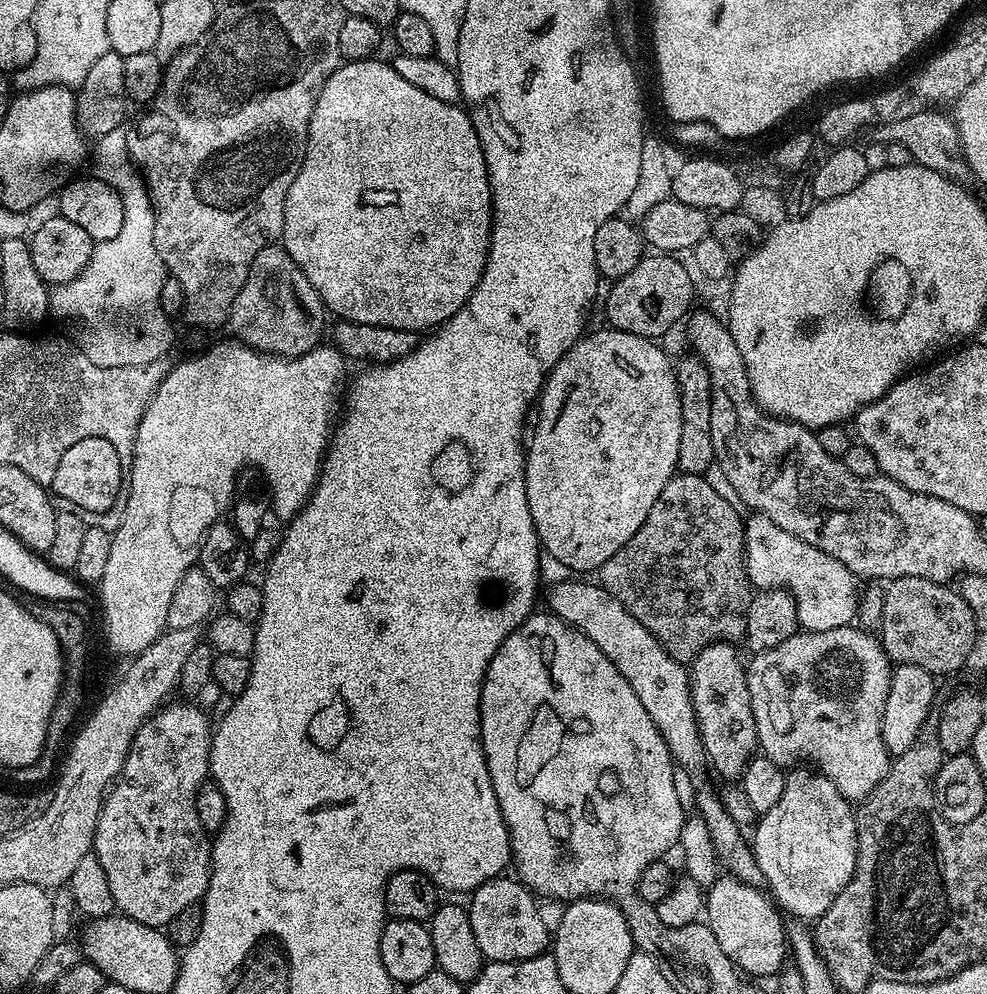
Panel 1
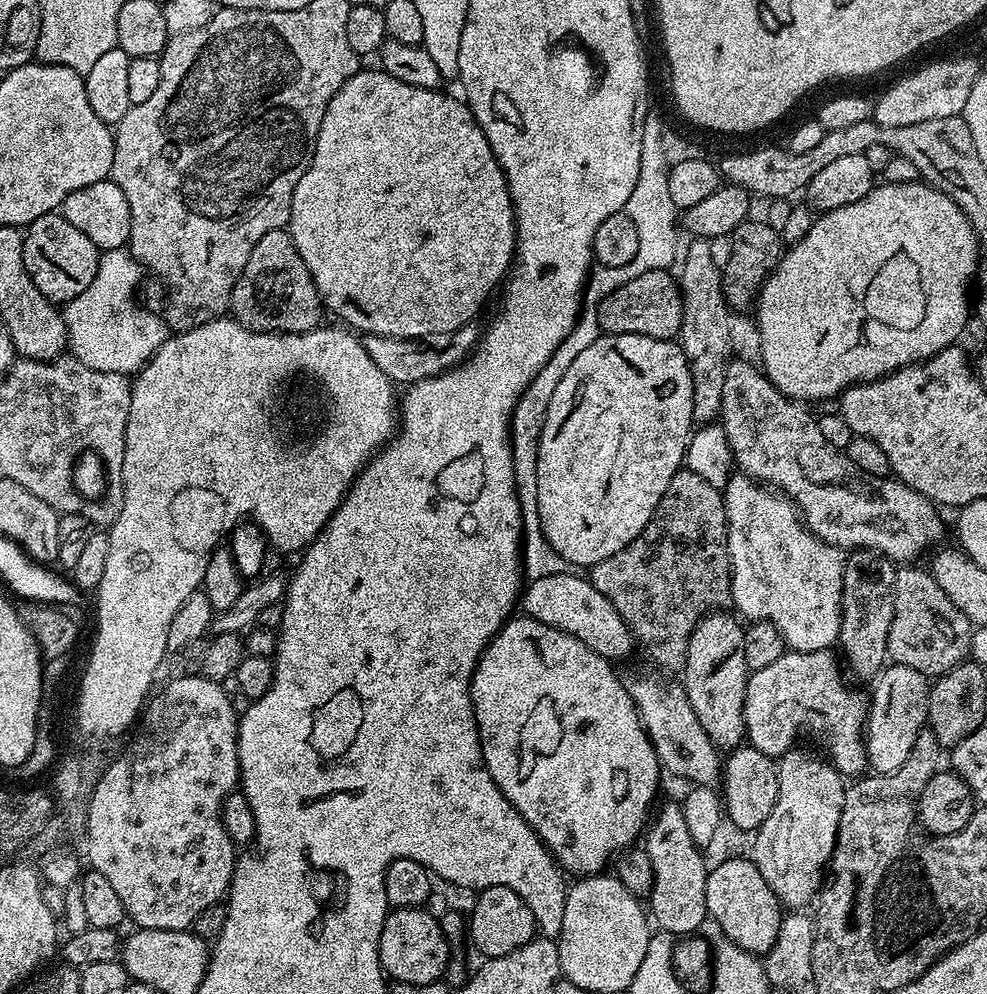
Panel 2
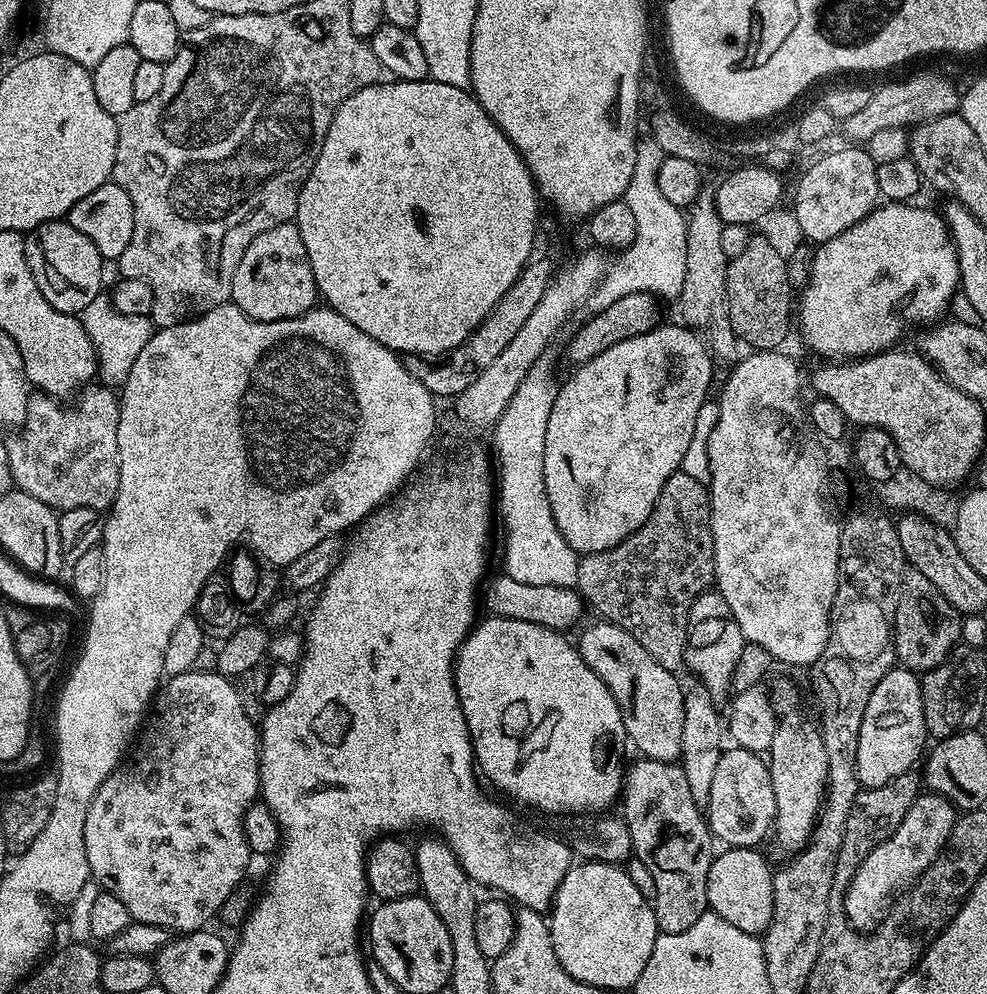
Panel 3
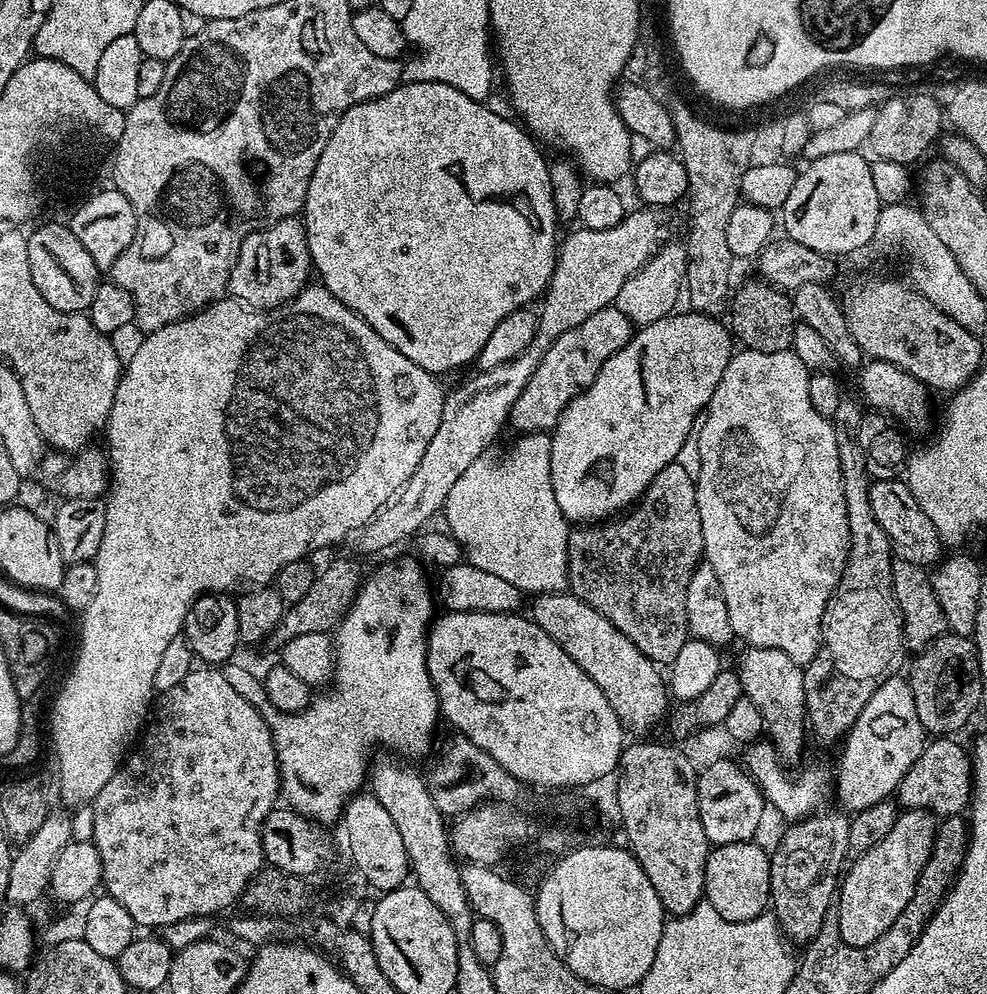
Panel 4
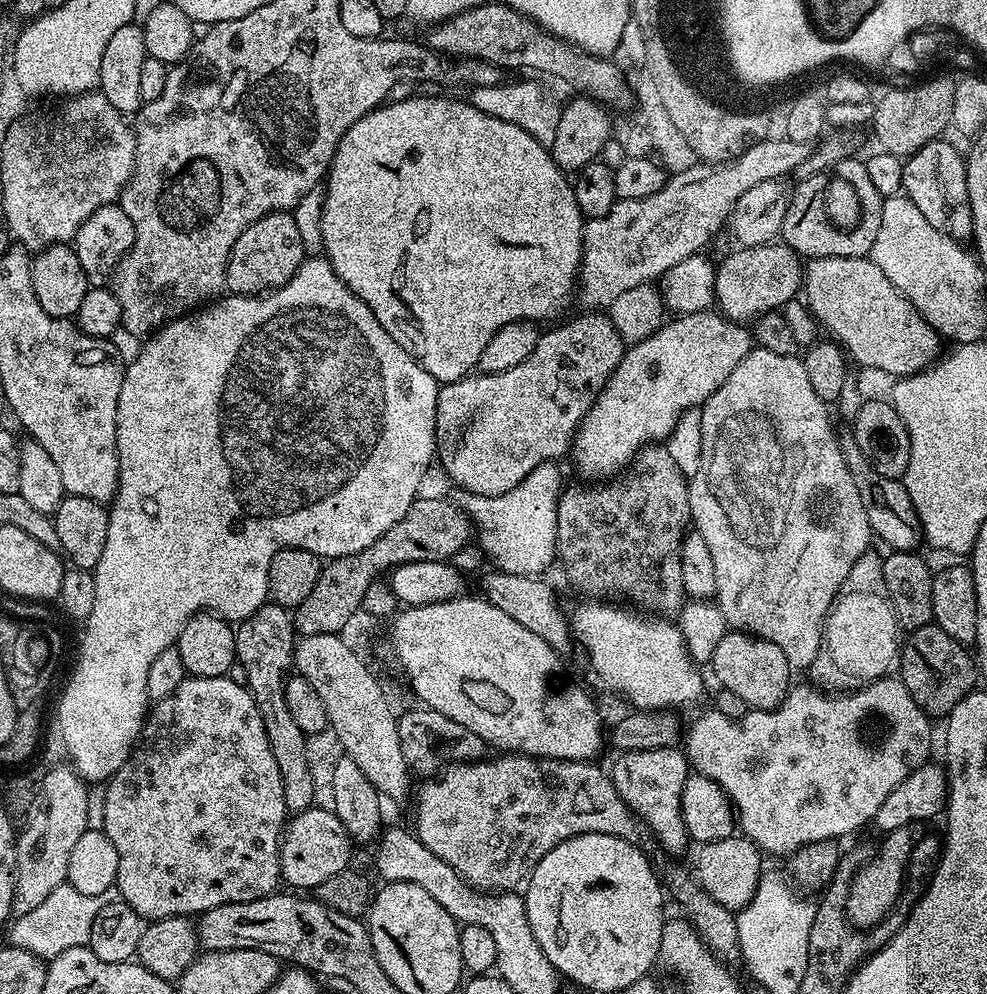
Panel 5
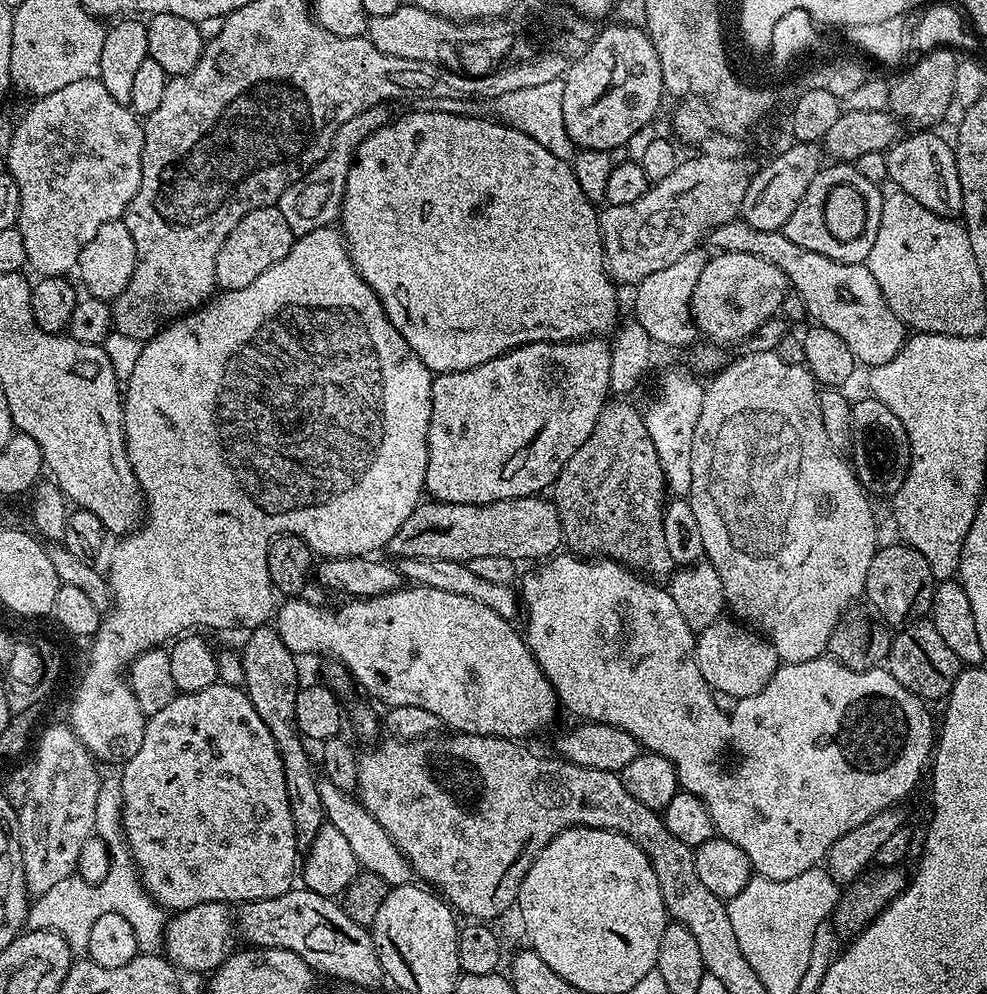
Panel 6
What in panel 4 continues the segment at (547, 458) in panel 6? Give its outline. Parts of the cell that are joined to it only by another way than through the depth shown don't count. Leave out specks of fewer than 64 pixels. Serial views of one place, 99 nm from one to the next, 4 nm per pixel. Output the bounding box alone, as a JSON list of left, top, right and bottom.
[511,306,633,434]

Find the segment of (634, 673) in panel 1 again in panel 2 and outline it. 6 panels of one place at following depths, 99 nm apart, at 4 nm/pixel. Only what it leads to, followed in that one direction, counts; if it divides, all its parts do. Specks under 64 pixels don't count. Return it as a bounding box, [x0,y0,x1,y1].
[522,570,634,662]

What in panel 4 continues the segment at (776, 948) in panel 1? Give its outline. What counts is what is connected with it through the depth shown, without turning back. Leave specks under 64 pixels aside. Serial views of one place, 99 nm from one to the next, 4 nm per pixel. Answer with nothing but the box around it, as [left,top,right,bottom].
[704,842,770,923]

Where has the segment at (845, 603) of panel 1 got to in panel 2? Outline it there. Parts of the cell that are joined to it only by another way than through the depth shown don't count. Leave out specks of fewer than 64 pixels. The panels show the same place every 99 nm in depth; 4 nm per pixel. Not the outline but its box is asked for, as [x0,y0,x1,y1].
[722,475,845,652]

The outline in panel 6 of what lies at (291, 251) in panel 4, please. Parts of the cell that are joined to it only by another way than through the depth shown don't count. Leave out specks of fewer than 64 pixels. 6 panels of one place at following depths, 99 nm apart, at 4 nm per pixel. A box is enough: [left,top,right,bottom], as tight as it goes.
[216,206,294,290]

